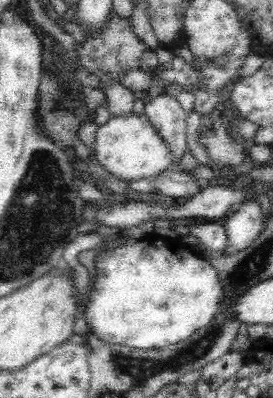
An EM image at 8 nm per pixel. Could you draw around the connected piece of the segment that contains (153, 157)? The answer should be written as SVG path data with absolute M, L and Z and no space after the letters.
M135 113L126 118L111 117L106 125L99 128L92 153L94 159L107 173L111 173L117 181L129 184L131 181L159 175L170 167L169 150L153 131L153 127L147 122L147 117Z

